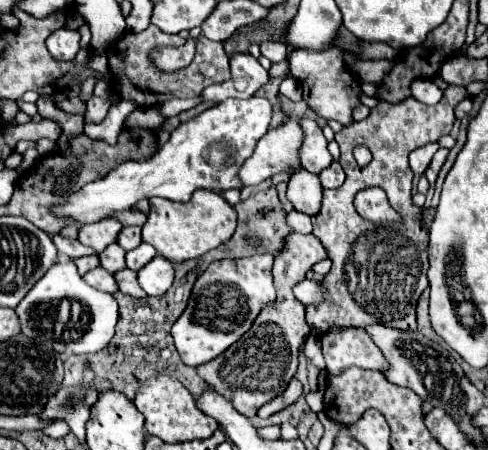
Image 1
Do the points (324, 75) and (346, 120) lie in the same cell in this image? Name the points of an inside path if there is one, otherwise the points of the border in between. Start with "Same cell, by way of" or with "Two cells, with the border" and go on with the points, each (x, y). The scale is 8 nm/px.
Same cell, by way of (341, 97)

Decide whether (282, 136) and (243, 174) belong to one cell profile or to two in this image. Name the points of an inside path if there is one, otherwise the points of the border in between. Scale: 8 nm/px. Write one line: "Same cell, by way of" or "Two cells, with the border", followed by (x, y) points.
Same cell, by way of (262, 154)

